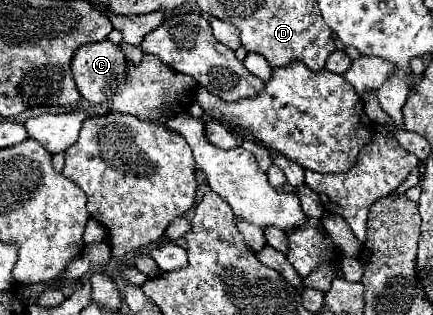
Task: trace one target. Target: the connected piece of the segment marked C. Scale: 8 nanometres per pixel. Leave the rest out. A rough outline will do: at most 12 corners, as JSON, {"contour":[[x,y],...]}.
{"contour":[[103,40],[75,52],[71,72],[85,100],[103,104],[127,58]]}

